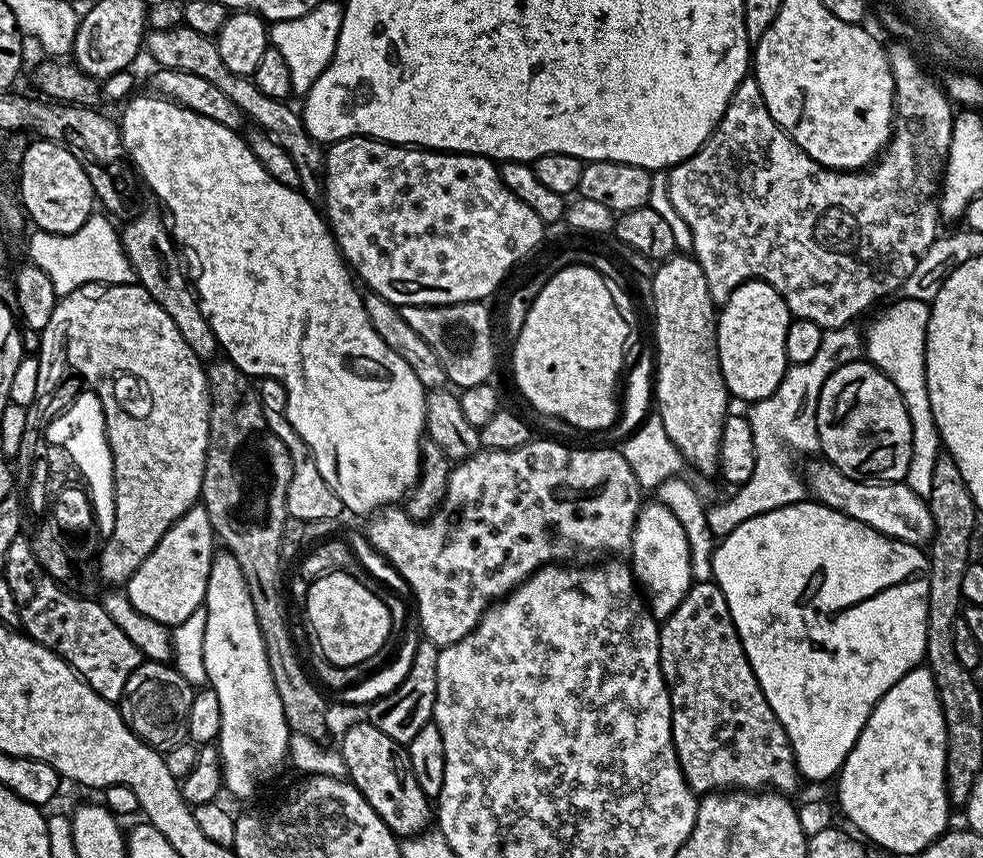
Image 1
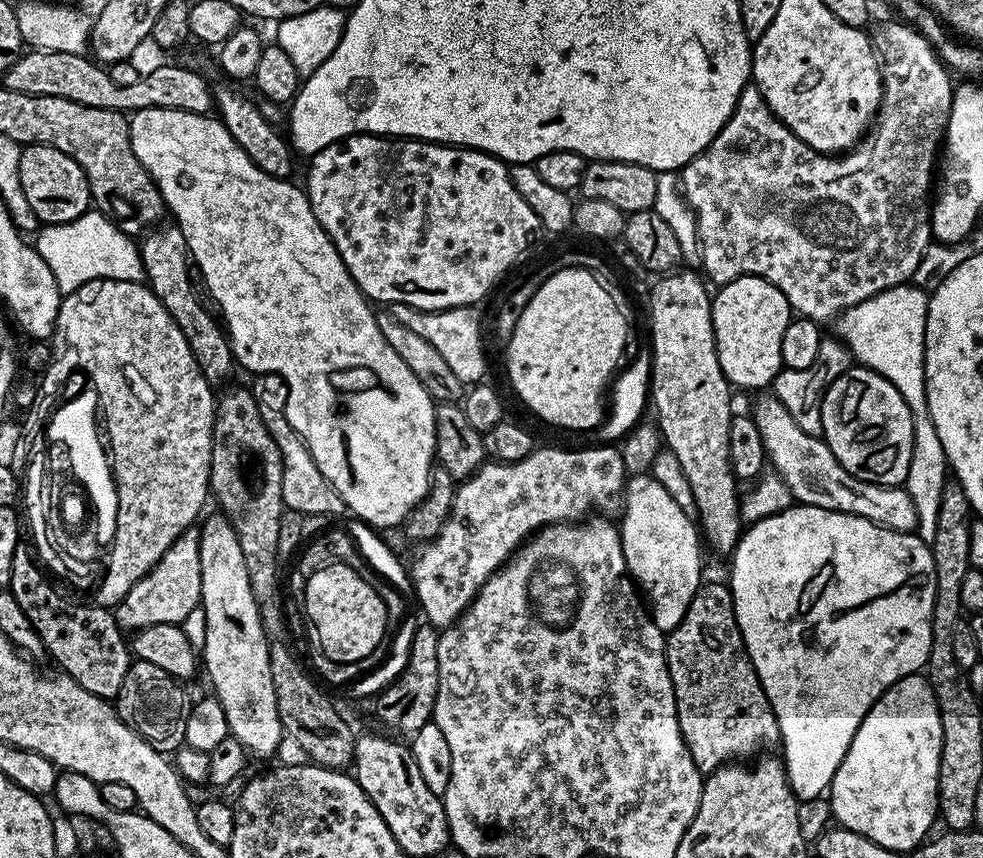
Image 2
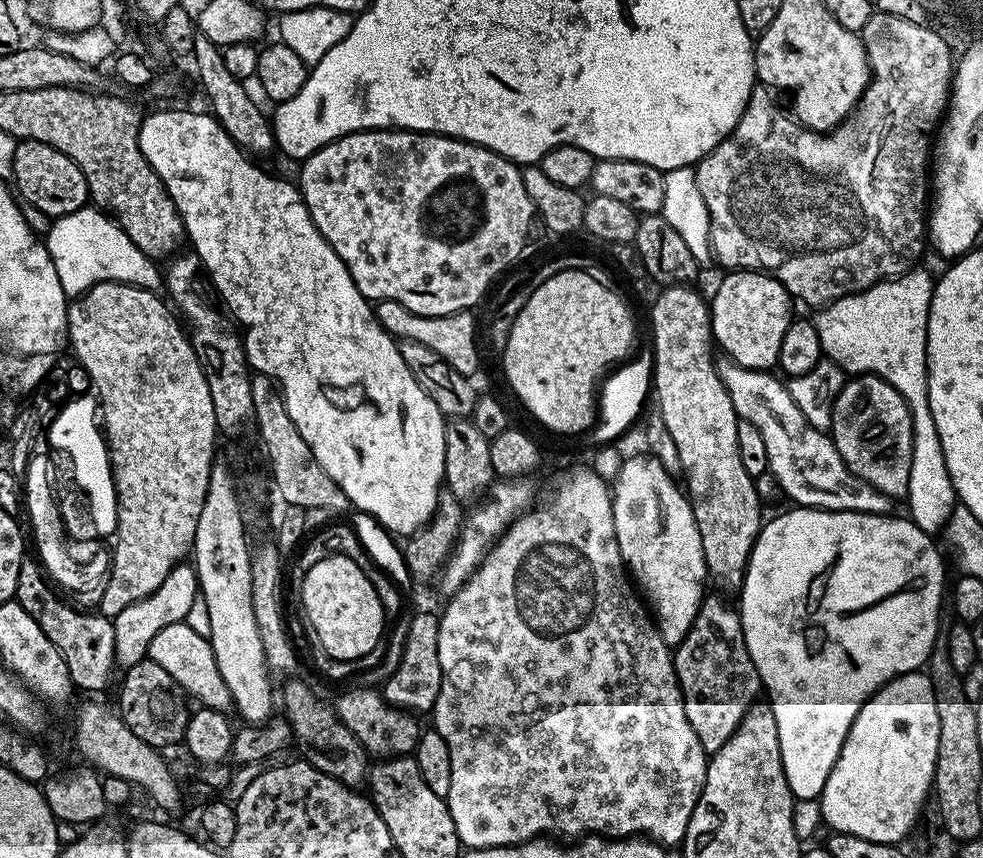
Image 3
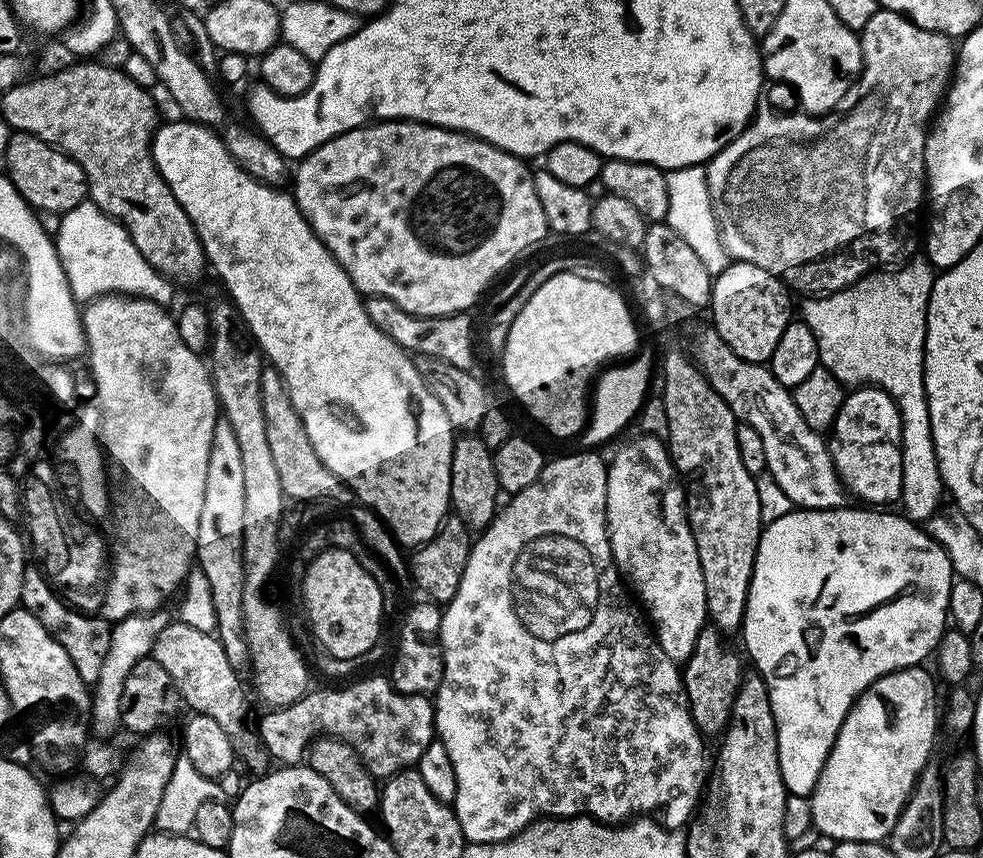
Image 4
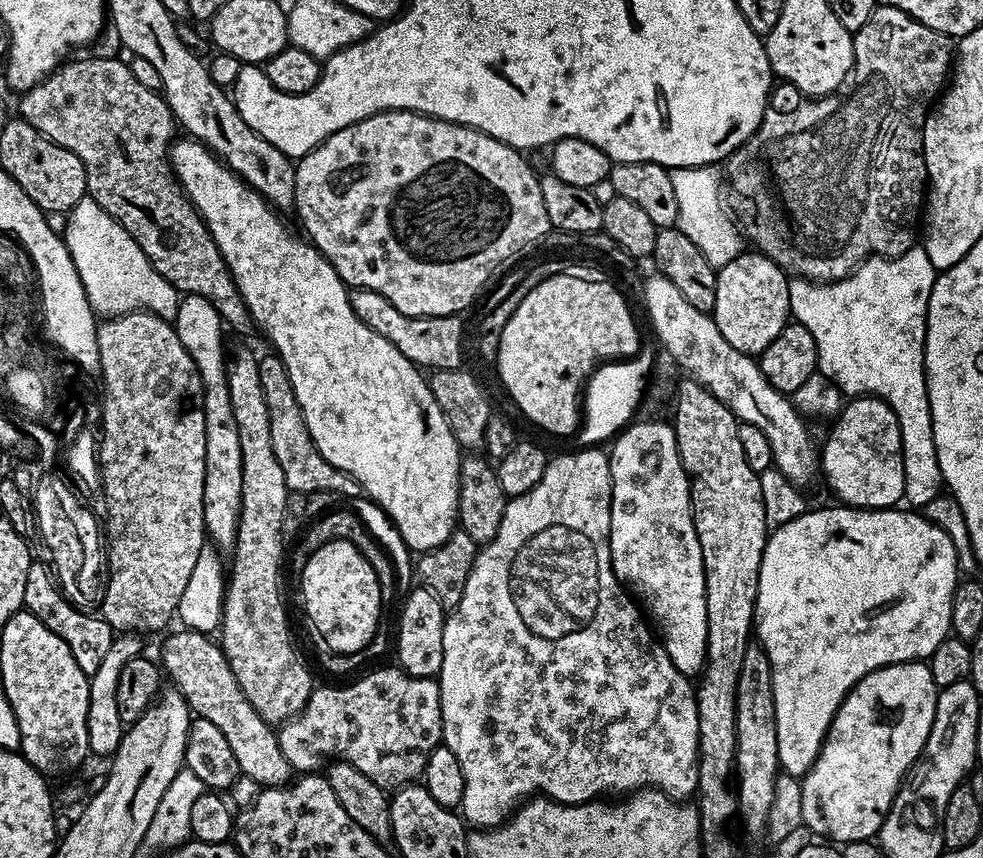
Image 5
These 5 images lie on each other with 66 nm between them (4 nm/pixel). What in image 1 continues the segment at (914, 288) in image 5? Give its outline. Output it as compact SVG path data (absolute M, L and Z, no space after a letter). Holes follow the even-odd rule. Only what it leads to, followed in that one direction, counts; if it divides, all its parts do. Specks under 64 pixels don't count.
M900 298L893 308L880 316L880 321L869 332L863 333L864 350L871 364L879 368L902 394L908 416L912 420L912 453L906 483L914 494L927 498L930 494L930 478L934 474L934 462L941 454L940 431L930 410L930 394L926 390L924 347L930 308L925 301Z

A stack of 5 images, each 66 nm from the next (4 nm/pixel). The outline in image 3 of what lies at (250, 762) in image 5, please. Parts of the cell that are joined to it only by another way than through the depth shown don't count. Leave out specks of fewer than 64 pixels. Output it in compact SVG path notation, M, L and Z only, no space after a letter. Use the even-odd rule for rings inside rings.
M187 622L171 623L170 626L160 630L151 639L147 652L147 659L157 662L158 666L162 666L189 697L198 700L199 705L223 712L233 705L229 687L226 686L221 671L218 670L211 641L198 634Z

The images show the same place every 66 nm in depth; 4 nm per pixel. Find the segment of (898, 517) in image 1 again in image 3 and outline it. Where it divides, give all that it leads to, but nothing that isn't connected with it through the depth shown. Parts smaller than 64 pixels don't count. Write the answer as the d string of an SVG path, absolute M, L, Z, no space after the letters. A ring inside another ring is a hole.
M727 358L716 360L716 373L720 376L722 386L726 386L726 394L730 394L730 402L734 406L737 417L751 422L766 441L766 458L770 476L780 483L780 488L792 499L793 505L801 508L822 508L826 512L879 512L889 511L890 498L879 492L862 478L854 475L844 464L838 454L836 443L827 431L810 426L810 422L798 410L794 398L788 392L788 385L783 379L775 380L771 371L755 372L752 368L742 368Z

